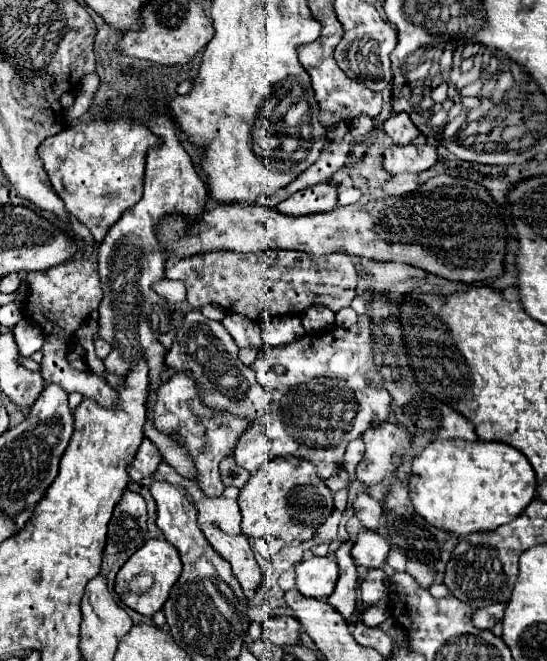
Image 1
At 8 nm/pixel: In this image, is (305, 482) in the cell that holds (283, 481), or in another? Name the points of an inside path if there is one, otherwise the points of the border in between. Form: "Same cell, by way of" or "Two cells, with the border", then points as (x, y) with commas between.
Same cell, by way of (295, 474)

